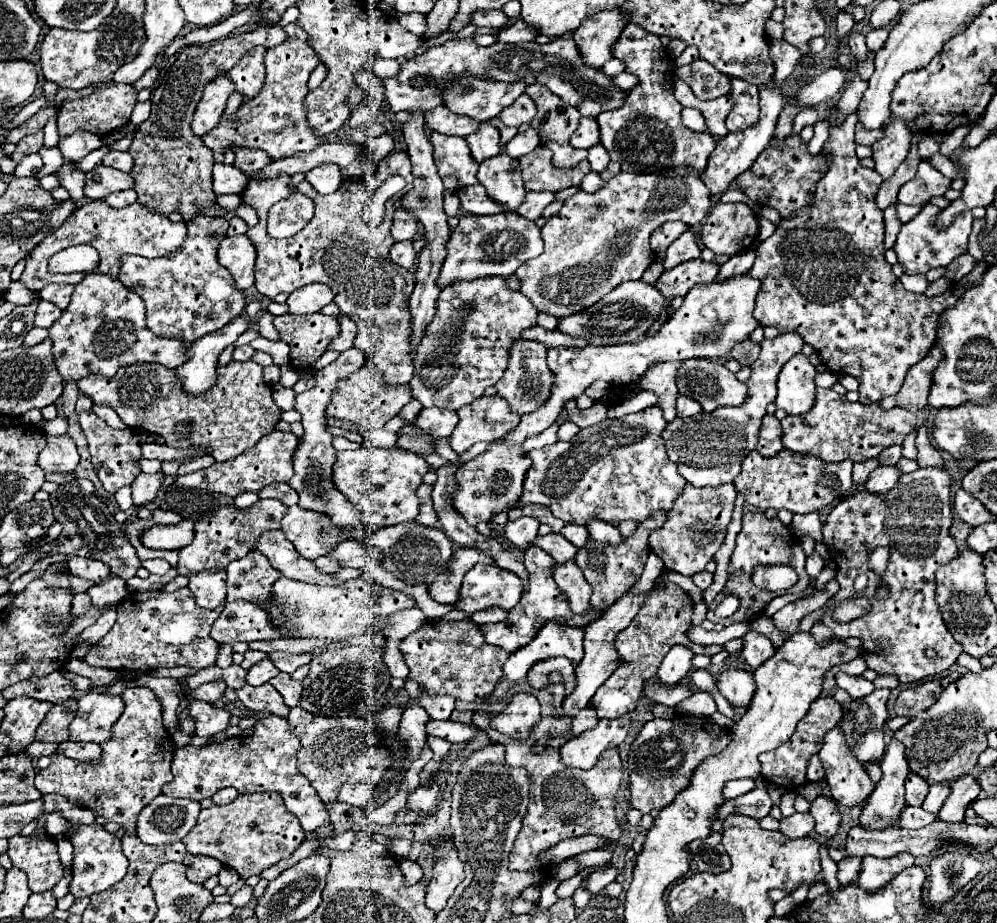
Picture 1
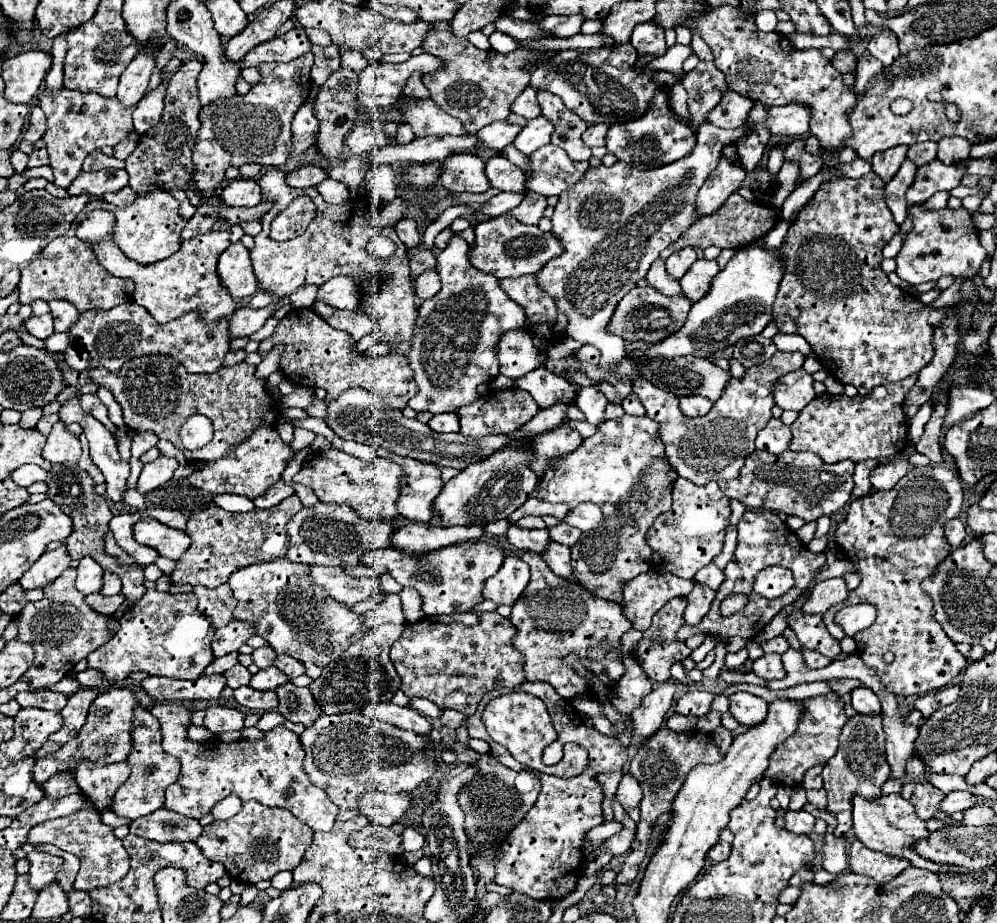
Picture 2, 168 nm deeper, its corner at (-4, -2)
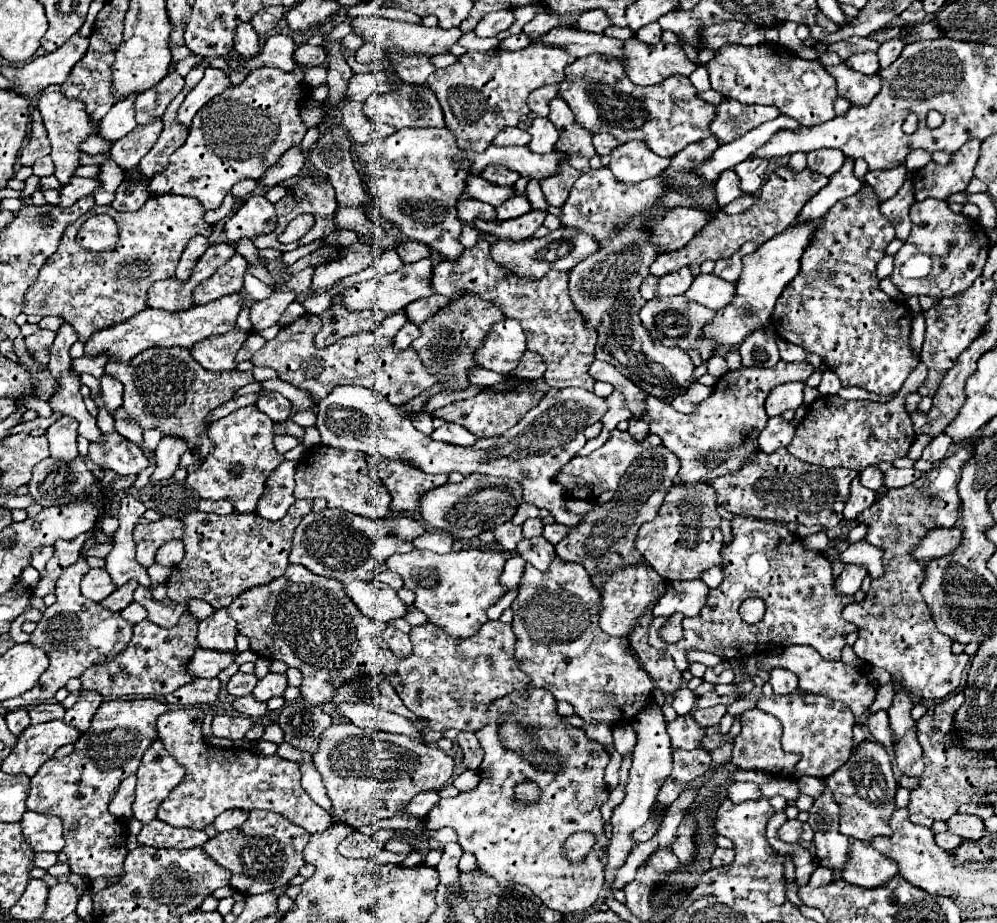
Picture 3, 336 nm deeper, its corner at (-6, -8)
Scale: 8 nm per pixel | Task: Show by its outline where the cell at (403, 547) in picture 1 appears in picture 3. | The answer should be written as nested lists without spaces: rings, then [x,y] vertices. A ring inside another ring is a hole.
[[[425,530],[425,534],[421,534],[413,540],[413,548],[431,550],[431,552],[437,552],[437,554],[447,554],[447,552],[453,552],[453,540],[449,538],[447,532]]]

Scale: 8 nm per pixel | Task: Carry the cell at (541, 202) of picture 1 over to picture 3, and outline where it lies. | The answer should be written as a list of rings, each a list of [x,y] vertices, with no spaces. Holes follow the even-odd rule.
[[[529,210],[523,216],[511,218],[511,220],[473,220],[471,224],[481,230],[481,232],[491,232],[497,234],[497,238],[513,238],[513,240],[525,240],[535,234],[535,230],[543,224],[547,212],[543,210]]]

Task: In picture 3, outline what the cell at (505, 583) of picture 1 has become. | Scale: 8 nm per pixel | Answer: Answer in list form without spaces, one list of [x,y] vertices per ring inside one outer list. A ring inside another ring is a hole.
[[[513,556],[507,560],[505,568],[503,568],[503,574],[501,574],[501,586],[511,592],[511,590],[519,590],[521,586],[521,576],[523,576],[523,564],[525,560],[521,556]]]

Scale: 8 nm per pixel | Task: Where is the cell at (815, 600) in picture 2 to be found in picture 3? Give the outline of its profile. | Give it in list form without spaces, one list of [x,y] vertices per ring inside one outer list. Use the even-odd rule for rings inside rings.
[[[849,564],[849,566],[845,566],[843,574],[839,578],[835,578],[835,590],[843,596],[853,596],[861,588],[861,582],[865,576],[867,576],[865,568]]]

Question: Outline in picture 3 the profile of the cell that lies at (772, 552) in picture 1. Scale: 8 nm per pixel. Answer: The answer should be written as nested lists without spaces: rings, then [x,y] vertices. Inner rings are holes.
[[[733,516],[731,528],[733,542],[723,548],[725,578],[719,588],[709,592],[709,604],[701,610],[701,616],[683,620],[683,638],[675,644],[661,640],[661,628],[669,618],[653,618],[649,644],[667,650],[681,672],[687,670],[687,652],[693,648],[717,654],[723,660],[743,660],[765,650],[805,644],[813,646],[823,660],[841,660],[845,634],[849,634],[849,622],[841,618],[841,610],[845,604],[853,602],[853,596],[841,596],[833,590],[833,568],[825,556],[821,552],[805,550],[801,538],[791,534],[785,524],[779,522]],[[751,596],[761,598],[767,606],[763,620],[757,624],[743,622],[737,612],[741,602]]]

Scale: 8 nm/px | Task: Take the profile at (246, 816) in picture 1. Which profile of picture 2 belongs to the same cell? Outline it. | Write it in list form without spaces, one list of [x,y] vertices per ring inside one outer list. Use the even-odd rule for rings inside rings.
[[[255,800],[245,802],[233,818],[205,826],[203,834],[195,840],[209,860],[221,862],[227,874],[243,884],[257,884],[259,880],[271,880],[277,872],[293,870],[303,860],[311,842],[313,830],[289,810],[267,808]]]

